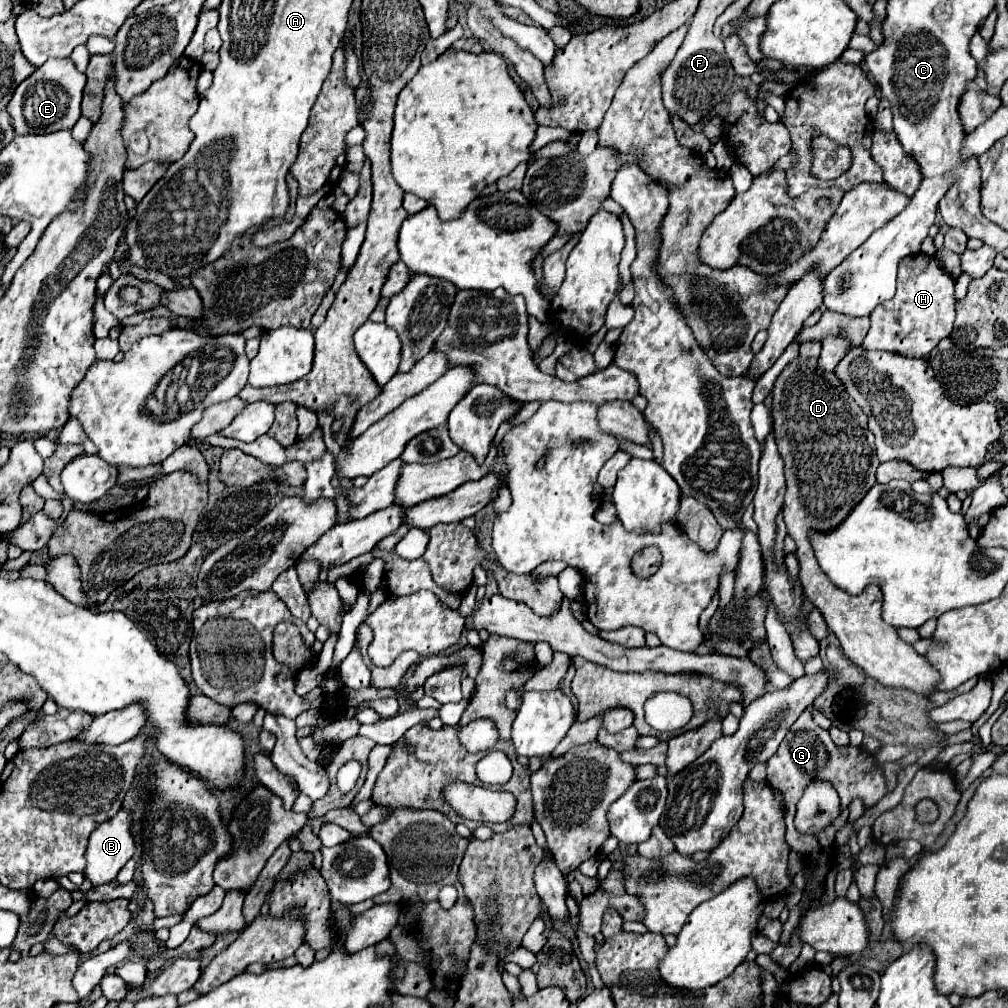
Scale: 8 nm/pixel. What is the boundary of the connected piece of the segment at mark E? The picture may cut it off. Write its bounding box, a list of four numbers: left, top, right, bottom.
[6,58,86,134]

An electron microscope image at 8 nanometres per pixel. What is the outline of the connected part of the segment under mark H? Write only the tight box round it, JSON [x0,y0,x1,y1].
[864,252,955,358]

